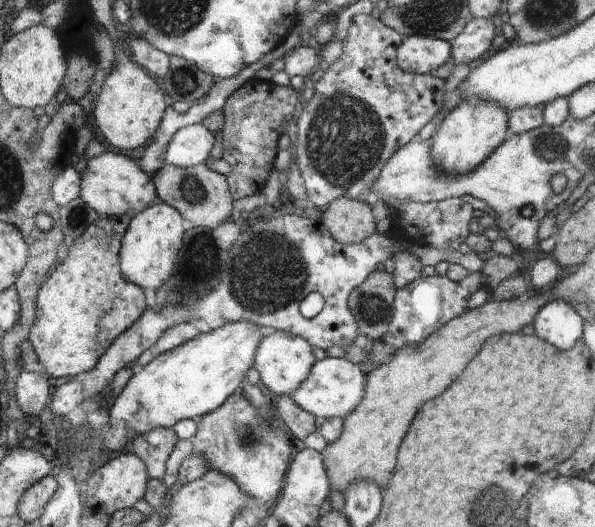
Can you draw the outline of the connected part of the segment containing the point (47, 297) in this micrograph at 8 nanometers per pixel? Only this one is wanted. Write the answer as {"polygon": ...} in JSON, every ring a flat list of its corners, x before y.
{"polygon":[[131,215,99,218,74,240,66,257,55,272,48,277,39,291,38,319,34,323,29,341,35,351,33,358,46,368,48,375,54,377,76,377,90,372,97,366,98,360,112,345,112,342,125,332,148,308,143,289,128,281,121,272,119,251,130,223]]}

